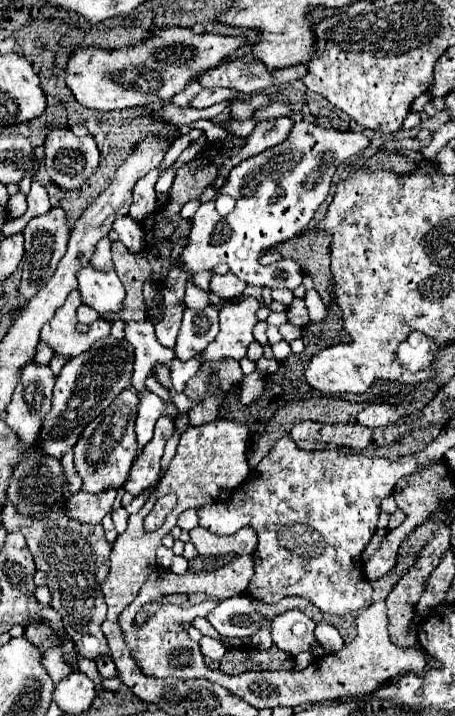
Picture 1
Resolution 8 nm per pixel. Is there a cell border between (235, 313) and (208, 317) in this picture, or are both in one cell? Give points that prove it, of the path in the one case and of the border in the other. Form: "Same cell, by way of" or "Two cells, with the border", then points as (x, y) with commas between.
Two cells, with the border (201, 354), (207, 349), (207, 346), (209, 346), (209, 344), (211, 344), (211, 342), (215, 340), (217, 334), (219, 334), (220, 332), (220, 310)

